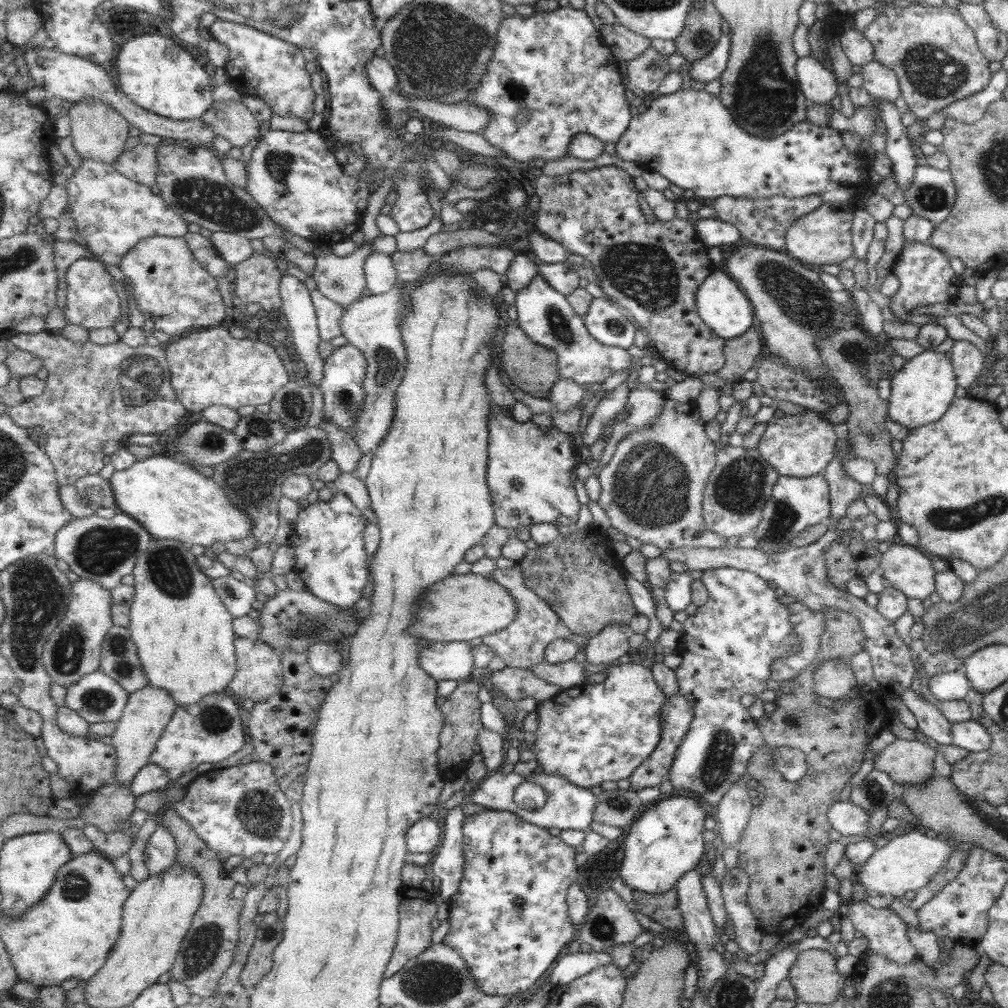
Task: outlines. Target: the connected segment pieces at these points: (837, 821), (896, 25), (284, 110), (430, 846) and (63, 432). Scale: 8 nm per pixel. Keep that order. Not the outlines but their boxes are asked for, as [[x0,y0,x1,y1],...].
[[826,801,868,838],[862,3,990,121],[207,18,315,121],[408,817,443,853],[11,331,188,485]]

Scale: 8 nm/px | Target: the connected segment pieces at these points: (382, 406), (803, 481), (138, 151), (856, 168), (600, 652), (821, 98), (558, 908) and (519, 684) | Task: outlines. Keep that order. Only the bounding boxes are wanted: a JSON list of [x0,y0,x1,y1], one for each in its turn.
[[341,248,437,455],[750,475,829,552],[113,143,158,186],[615,85,874,208],[586,622,632,664],[794,55,837,105],[443,810,583,996],[486,666,564,703]]

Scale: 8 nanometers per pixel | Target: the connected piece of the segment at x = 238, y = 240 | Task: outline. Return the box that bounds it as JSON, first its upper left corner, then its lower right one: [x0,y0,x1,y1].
[209,231,253,269]

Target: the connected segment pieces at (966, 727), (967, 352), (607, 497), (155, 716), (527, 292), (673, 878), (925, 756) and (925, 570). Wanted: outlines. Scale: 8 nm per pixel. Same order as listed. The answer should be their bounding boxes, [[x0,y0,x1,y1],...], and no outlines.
[[950,720,990,752],[950,340,984,389],[597,398,725,550],[111,684,178,784],[515,273,634,386],[620,796,703,894],[873,736,934,785],[877,542,934,601]]

